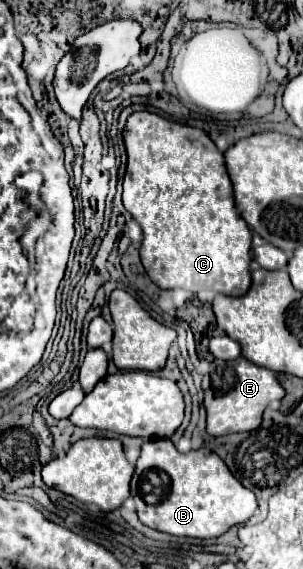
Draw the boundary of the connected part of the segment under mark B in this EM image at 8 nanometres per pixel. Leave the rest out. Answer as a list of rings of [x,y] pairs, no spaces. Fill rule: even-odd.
[[[154,438],[142,444],[142,454],[136,462],[136,470],[132,478],[132,498],[136,502],[138,518],[146,526],[172,536],[190,536],[190,538],[218,538],[224,532],[228,532],[232,526],[248,522],[254,510],[258,508],[254,492],[244,488],[242,482],[234,478],[234,474],[228,470],[222,458],[218,458],[218,454],[214,454],[208,448],[182,454],[168,438]]]

